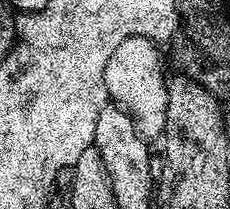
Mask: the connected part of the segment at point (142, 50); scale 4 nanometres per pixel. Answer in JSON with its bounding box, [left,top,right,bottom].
[104,36,168,140]

